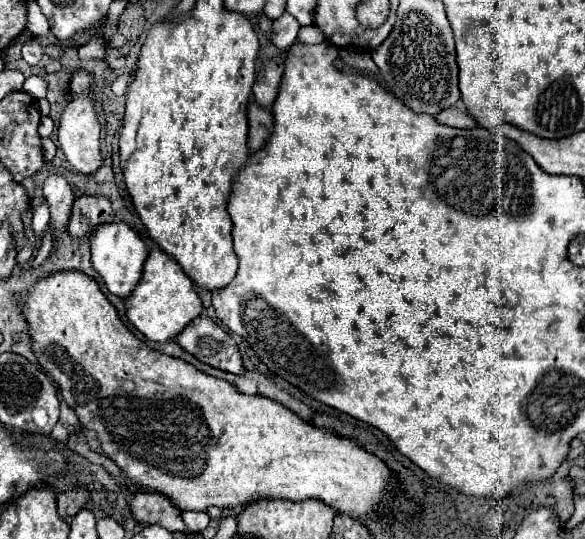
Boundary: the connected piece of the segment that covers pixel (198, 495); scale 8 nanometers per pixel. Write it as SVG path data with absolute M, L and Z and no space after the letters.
M78 270L50 274L46 278L38 280L32 288L28 288L20 302L24 302L24 304L20 304L20 314L28 322L30 340L32 340L32 352L36 354L38 364L42 366L42 370L56 382L56 388L60 390L64 402L76 412L80 424L86 430L94 432L94 436L100 442L102 452L108 458L112 458L122 468L126 478L130 478L134 484L138 484L142 488L166 494L168 498L172 498L172 502L176 502L176 506L180 506L182 512L186 512L186 510L208 510L210 506L236 508L236 506L260 500L262 496L266 496L266 498L284 498L284 500L318 498L318 500L334 506L338 512L352 514L352 518L364 520L364 516L370 516L378 508L378 502L382 500L382 496L386 496L384 482L388 482L386 480L388 478L388 468L380 462L380 458L376 458L374 454L368 454L366 450L360 450L360 446L356 446L352 440L340 438L340 436L336 436L336 434L332 434L332 432L328 432L324 428L316 428L310 422L304 422L300 416L292 414L292 410L288 410L286 406L280 406L280 402L272 402L270 398L260 398L258 394L256 396L240 394L226 380L218 380L214 376L208 376L208 374L196 370L192 364L186 364L180 358L166 356L162 352L156 352L156 350L148 348L146 342L136 338L124 326L124 322L120 320L116 308L108 302L108 298L102 294L100 286L90 276L80 274Z

